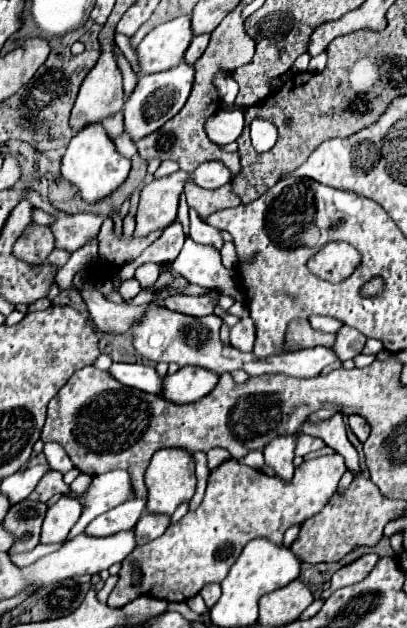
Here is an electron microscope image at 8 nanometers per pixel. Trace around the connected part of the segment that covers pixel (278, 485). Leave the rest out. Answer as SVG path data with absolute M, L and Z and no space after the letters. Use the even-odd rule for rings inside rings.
M340 454L304 460L304 464L296 468L290 482L284 482L280 476L266 476L262 470L242 466L234 458L226 460L210 472L206 496L196 510L174 522L164 536L138 546L122 562L118 584L106 604L110 608L122 608L136 596L186 602L206 584L220 584L246 542L252 538L268 538L274 544L282 544L284 530L294 524L302 524L330 500L344 472L346 464ZM134 570L140 572L138 580L134 580Z

